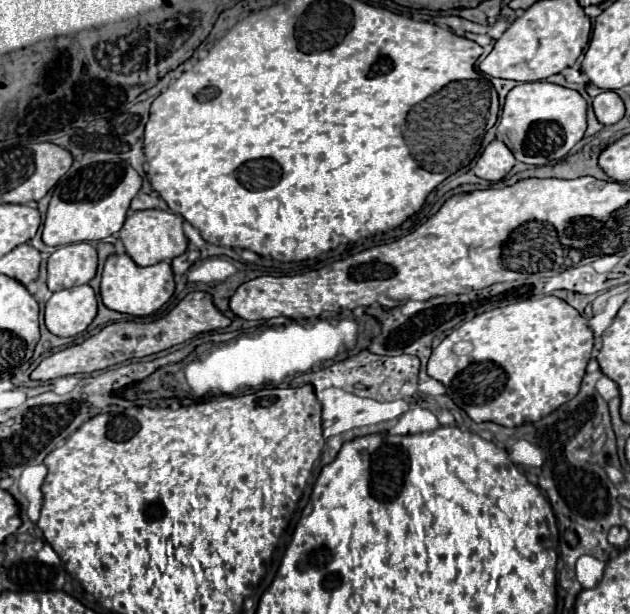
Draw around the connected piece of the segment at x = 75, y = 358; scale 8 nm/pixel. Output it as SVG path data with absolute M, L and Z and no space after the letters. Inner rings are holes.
M189 292L163 318L157 318L151 322L133 322L133 320L113 322L113 324L107 324L105 328L101 328L97 334L83 340L81 344L73 344L69 348L63 348L63 350L43 358L41 364L29 374L29 378L39 380L39 382L49 382L49 380L69 376L69 374L79 374L79 372L89 374L95 370L103 370L103 368L121 364L121 362L131 360L131 358L143 358L143 356L163 352L171 346L177 346L177 344L197 336L197 334L221 330L221 328L227 328L229 324L231 324L231 320L227 316L223 316L213 306L213 300L207 292Z

